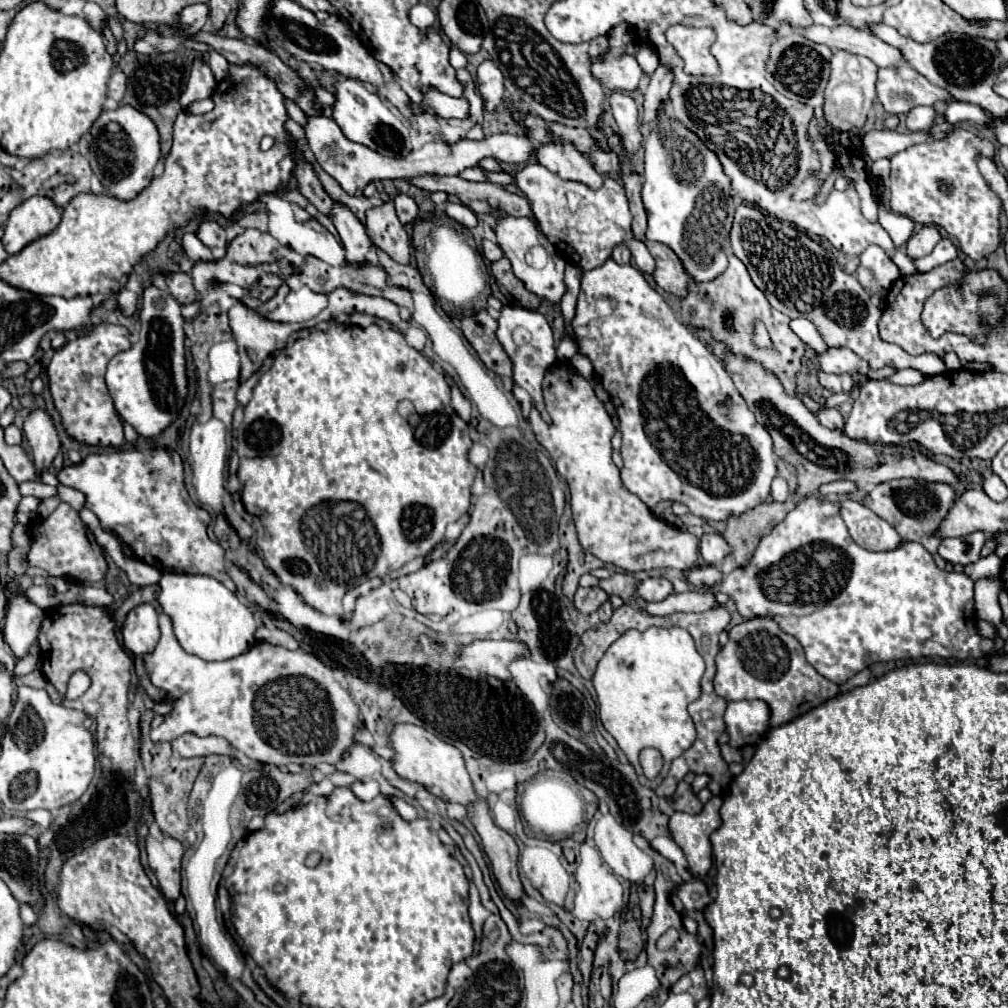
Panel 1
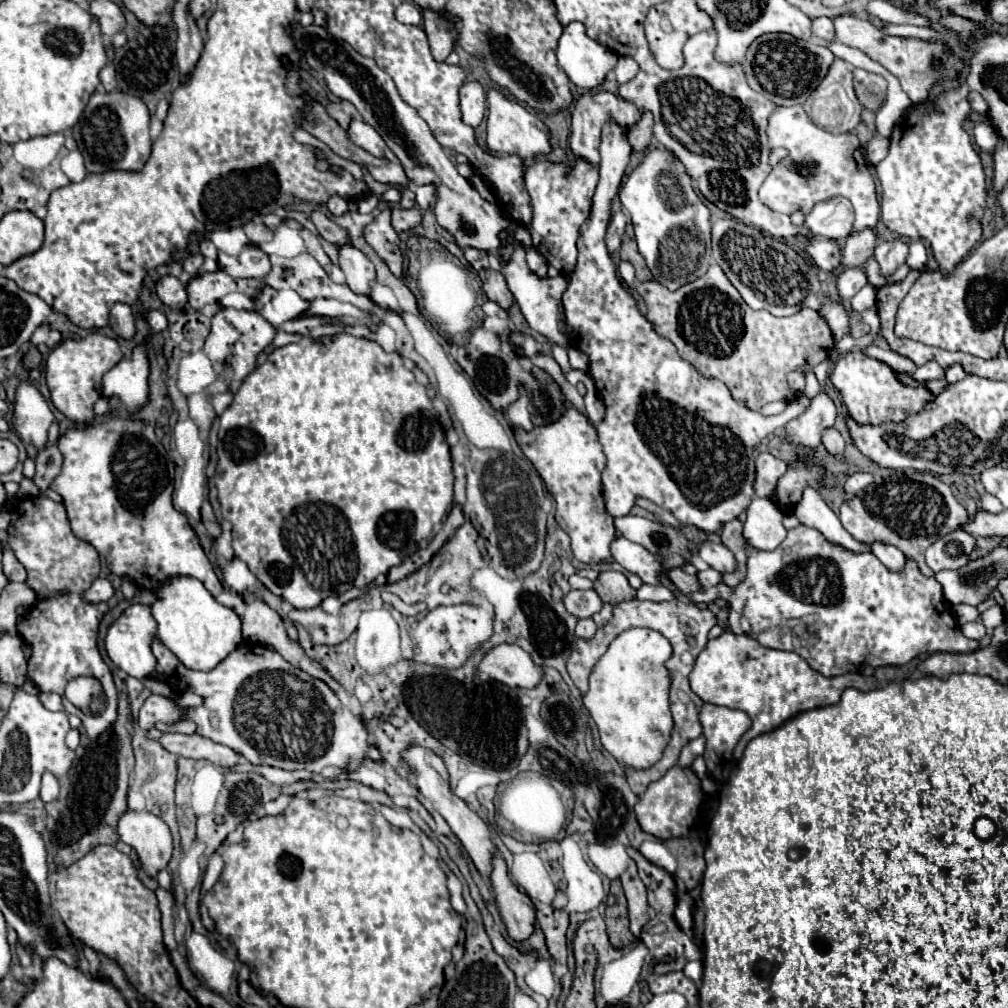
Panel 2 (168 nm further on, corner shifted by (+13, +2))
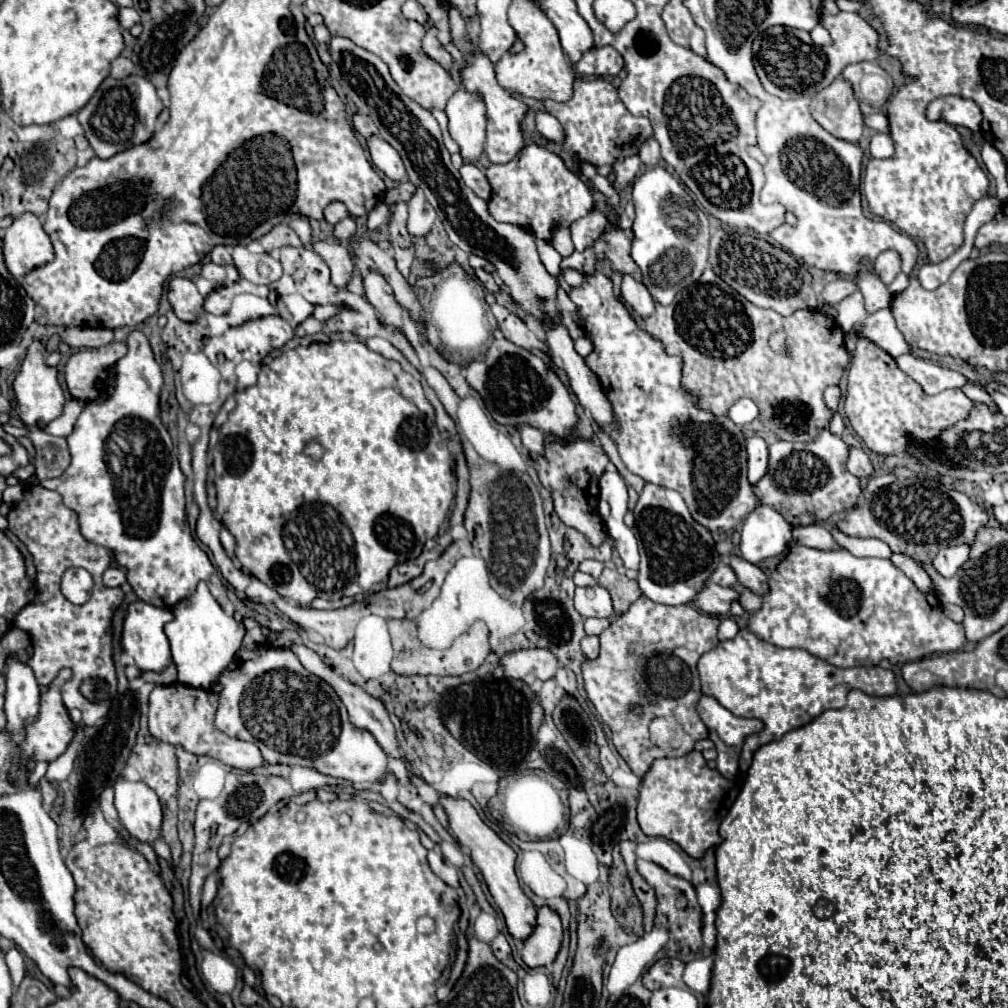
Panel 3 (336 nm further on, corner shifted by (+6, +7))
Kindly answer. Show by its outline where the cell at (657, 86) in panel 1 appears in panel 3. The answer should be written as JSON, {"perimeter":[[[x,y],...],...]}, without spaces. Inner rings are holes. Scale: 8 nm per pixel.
{"perimeter":[[[653,136],[641,144],[639,158],[647,166],[655,166],[659,162],[659,158],[661,158],[661,154],[659,154],[659,142]]]}

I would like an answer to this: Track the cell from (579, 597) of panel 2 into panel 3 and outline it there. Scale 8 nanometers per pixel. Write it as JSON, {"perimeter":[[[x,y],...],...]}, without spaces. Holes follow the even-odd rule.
{"perimeter":[[[593,586],[593,588],[577,588],[575,590],[575,608],[583,618],[605,618],[613,614],[611,596],[605,588]]]}

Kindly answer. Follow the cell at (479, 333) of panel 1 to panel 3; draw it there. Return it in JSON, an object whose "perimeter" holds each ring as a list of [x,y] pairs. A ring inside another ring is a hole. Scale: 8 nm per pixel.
{"perimeter":[[[505,338],[493,340],[481,358],[471,360],[465,366],[465,378],[469,386],[481,394],[491,418],[499,424],[531,424],[555,436],[567,436],[577,422],[575,404],[557,374],[549,370],[539,356],[515,346]]]}

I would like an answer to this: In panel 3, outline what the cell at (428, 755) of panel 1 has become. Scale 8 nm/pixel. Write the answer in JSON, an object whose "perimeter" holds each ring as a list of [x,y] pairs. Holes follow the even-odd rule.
{"perimeter":[[[441,796],[441,806],[445,808],[447,816],[449,816],[449,828],[455,834],[455,838],[461,842],[461,846],[467,846],[471,850],[471,858],[475,862],[475,866],[481,870],[489,892],[495,900],[495,904],[501,908],[507,928],[511,932],[513,938],[523,940],[527,938],[527,934],[531,934],[533,926],[535,926],[535,906],[533,902],[525,896],[525,892],[521,890],[517,876],[515,876],[515,852],[509,844],[505,844],[477,814],[477,810],[473,808],[473,804],[469,800],[463,798],[455,798],[455,796]]]}

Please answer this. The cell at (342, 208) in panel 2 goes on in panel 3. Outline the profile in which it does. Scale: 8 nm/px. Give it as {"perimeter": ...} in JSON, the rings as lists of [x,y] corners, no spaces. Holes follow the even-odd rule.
{"perimeter":[[[331,202],[325,208],[325,218],[329,224],[335,224],[335,222],[339,222],[339,218],[347,218],[347,216],[349,216],[349,212],[343,202]]]}

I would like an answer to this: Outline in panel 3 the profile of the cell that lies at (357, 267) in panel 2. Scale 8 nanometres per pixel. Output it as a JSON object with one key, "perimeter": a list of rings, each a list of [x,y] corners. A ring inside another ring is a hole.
{"perimeter":[[[369,268],[363,276],[363,286],[367,300],[383,316],[383,322],[401,330],[401,308],[395,302],[395,296],[391,294],[391,286],[387,284],[387,280],[379,272]]]}

